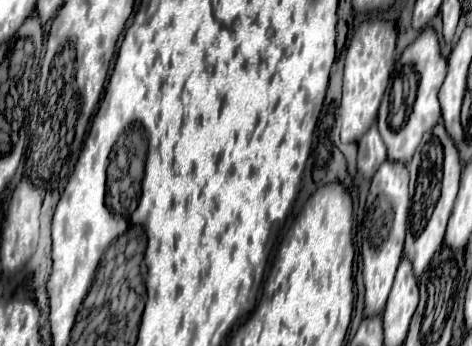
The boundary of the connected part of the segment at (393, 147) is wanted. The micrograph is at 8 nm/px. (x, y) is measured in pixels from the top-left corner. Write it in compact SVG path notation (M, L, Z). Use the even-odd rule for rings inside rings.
M425 28L413 44L409 44L405 48L405 52L401 54L399 62L401 66L413 66L419 74L419 82L417 82L417 98L413 102L413 108L411 108L411 114L407 116L405 120L405 126L399 128L399 130L393 130L391 124L389 124L389 110L379 110L379 132L383 136L383 142L387 146L387 158L389 160L399 160L399 162L409 162L413 152L417 150L423 134L427 130L431 130L439 120L441 120L441 108L439 108L439 100L437 100L437 94L439 94L439 88L445 80L445 74L447 74L447 60L441 56L441 50L439 50L439 42L437 42L437 36L435 36L435 30L433 28Z

